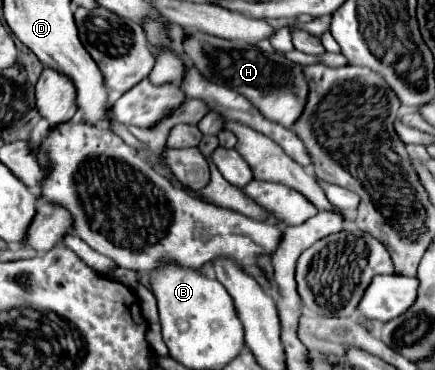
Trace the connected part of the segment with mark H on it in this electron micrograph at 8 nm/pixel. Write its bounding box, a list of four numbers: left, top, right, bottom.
[182,30,308,128]

